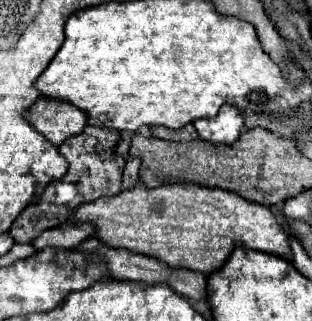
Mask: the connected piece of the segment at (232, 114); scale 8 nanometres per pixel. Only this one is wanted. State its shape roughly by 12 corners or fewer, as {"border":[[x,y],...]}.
{"border":[[222,106],[216,118],[194,122],[210,144],[234,144],[244,128],[242,112]]}

